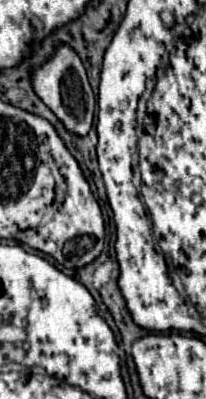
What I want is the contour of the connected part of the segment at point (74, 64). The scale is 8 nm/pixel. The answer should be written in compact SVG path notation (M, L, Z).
M60 45L58 51L54 53L54 59L44 63L42 69L38 69L32 75L32 85L34 85L36 95L52 109L52 113L62 121L62 125L68 129L70 135L74 135L74 137L88 135L88 131L92 127L92 119L94 119L96 101L94 101L94 93L88 83L82 61L68 45Z

